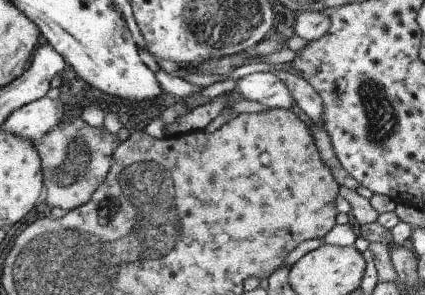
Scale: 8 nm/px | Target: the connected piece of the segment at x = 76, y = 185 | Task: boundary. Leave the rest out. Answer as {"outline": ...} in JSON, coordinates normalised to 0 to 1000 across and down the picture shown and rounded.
{"outline":[[[191,397],[155,414],[139,407],[136,420],[96,468],[96,481],[82,481],[80,502],[94,532],[101,620],[111,644],[111,692],[115,692],[111,712],[144,705],[167,715],[209,685],[224,644],[249,610],[264,556],[266,515],[280,488],[275,458],[259,454],[247,431],[212,431]]]}

